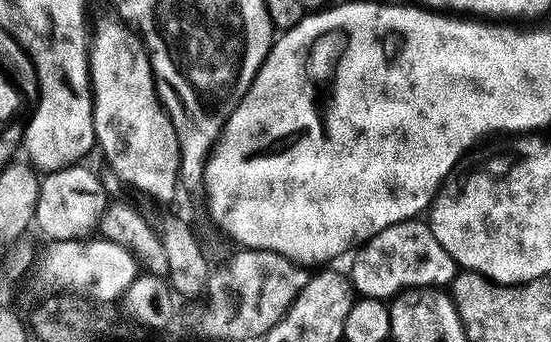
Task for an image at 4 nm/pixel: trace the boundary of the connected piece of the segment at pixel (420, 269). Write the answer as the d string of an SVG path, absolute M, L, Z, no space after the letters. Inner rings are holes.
M418 218L379 231L363 243L359 252L352 269L349 269L349 276L356 294L362 298L387 301L405 289L445 287L459 272L452 256L433 235L430 224Z

